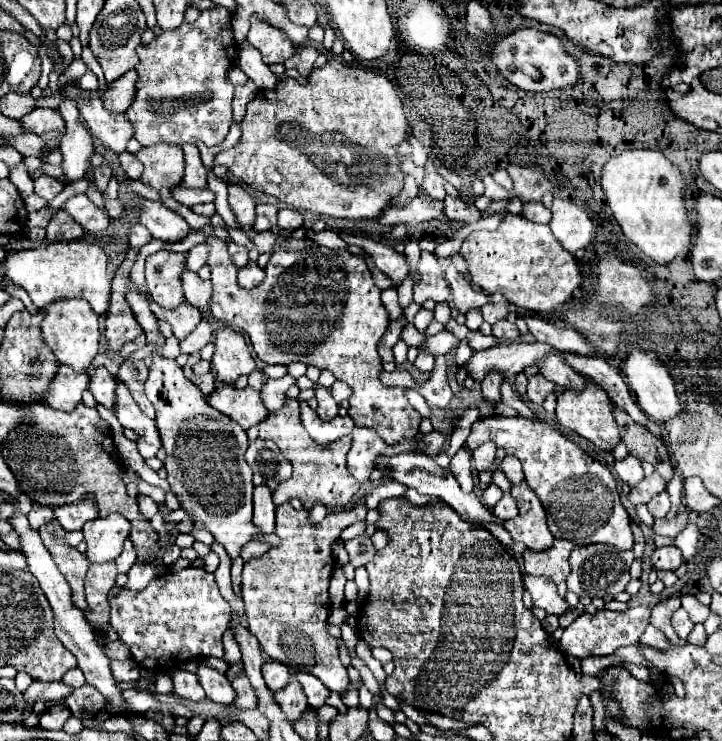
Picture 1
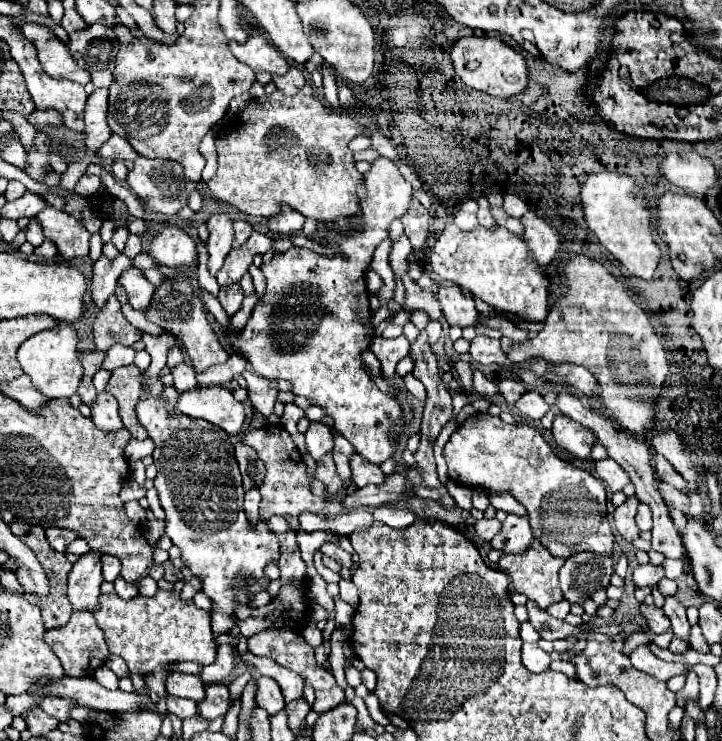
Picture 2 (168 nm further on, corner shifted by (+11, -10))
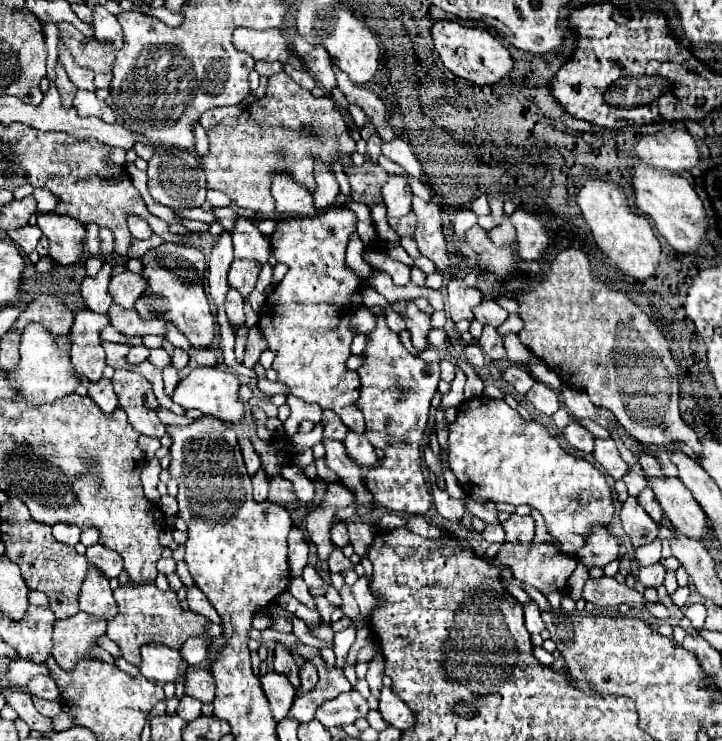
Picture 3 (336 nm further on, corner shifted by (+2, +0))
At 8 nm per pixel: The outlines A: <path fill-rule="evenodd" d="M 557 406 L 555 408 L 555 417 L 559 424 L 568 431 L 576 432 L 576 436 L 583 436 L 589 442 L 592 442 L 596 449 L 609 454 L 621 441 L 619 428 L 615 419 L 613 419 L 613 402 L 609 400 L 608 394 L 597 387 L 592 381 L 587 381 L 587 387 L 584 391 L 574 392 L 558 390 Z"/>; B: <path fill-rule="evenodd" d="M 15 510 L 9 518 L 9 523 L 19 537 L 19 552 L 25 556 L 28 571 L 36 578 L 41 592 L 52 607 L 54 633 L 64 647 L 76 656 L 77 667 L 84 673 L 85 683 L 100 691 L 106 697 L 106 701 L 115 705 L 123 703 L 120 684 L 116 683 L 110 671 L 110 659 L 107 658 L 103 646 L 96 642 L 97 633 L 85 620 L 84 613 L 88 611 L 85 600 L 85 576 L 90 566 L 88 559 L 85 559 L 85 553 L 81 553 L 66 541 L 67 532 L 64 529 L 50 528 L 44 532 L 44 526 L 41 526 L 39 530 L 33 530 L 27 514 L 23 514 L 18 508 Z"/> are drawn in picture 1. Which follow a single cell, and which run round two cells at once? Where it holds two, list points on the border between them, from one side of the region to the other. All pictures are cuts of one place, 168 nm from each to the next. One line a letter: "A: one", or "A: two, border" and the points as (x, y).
A: one
B: two, border (36, 531), (59, 572), (67, 581), (71, 603), (85, 612)

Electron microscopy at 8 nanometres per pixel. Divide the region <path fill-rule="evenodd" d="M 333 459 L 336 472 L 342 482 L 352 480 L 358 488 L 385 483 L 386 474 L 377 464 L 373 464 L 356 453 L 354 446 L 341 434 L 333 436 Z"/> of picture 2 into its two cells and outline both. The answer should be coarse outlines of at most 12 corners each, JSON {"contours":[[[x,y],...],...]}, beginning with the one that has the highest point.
{"contours":[[[341,434],[333,436],[333,459],[342,482],[352,480],[354,446]],[[359,454],[350,458],[358,488],[385,483],[386,474]]]}

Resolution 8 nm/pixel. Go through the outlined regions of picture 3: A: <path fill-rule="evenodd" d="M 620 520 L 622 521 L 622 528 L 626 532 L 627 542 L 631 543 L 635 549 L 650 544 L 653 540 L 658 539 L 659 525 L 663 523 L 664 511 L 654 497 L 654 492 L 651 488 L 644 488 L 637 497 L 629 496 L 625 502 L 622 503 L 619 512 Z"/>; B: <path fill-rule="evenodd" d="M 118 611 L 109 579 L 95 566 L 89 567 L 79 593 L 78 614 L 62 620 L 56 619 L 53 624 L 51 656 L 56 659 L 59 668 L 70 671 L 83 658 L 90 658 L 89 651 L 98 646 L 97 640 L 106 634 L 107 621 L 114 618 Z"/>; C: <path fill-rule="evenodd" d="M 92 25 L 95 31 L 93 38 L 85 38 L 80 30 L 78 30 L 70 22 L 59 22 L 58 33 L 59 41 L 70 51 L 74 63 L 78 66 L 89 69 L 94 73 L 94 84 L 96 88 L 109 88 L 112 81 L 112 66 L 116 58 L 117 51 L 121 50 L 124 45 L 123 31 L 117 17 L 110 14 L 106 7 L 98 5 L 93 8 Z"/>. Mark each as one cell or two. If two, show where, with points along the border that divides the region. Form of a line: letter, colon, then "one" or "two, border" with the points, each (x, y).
A: two, border (637, 497), (637, 503), (658, 525)
B: two, border (79, 611), (84, 611), (89, 615), (106, 621)
C: two, border (93, 37), (111, 42), (117, 50)

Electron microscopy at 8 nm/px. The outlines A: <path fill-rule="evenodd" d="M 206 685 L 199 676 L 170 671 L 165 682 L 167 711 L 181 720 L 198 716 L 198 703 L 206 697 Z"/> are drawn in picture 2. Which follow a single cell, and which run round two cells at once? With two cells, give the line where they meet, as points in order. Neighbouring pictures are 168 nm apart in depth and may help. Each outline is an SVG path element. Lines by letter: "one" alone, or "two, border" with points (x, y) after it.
A: two, border (168, 695), (187, 697), (197, 703)

